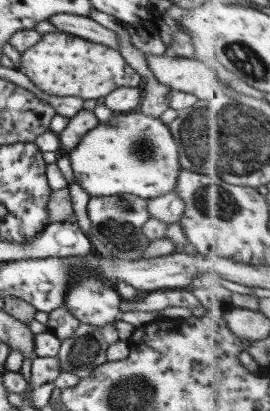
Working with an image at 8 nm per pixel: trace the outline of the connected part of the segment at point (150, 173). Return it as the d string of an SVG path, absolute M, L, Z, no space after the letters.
M140 111L115 113L108 122L89 130L77 147L68 152L76 183L89 197L121 196L123 193L149 200L174 191L180 171L180 146L168 125Z

